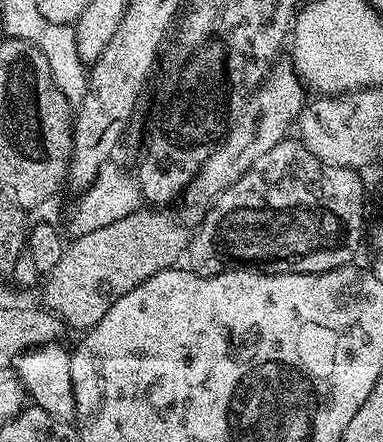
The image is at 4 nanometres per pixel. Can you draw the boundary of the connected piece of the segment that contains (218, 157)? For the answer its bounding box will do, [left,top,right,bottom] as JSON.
[42,65,306,333]

